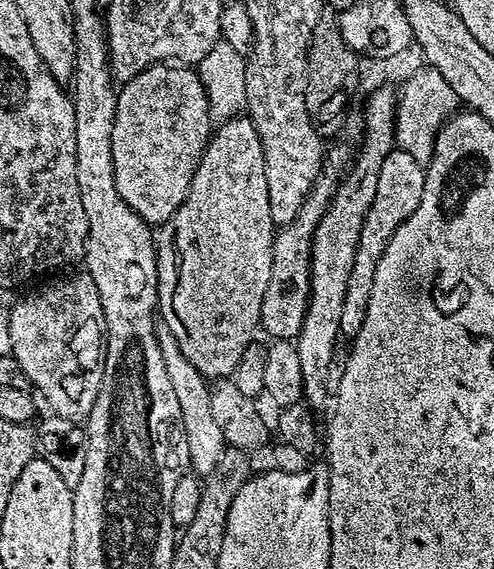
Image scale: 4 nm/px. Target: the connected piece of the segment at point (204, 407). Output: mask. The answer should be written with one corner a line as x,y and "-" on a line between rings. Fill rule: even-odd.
161,326
160,348
162,361
166,361
166,377
170,377
170,385
174,385
174,394
178,396
178,409
182,409
182,425
186,429
186,445
190,445
190,467
197,476
207,477
214,473
218,461
222,461
226,444
222,437
222,429
214,418
212,408
212,387
209,380
205,379
186,357
182,357
182,349
178,349
178,341
174,341
174,333
170,333
168,326

